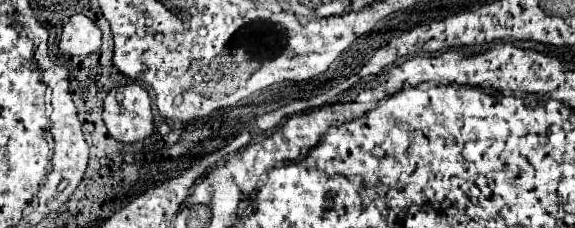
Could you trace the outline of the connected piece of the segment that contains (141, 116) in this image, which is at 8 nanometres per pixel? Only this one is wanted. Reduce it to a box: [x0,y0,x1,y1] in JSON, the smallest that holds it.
[104,85,154,143]

